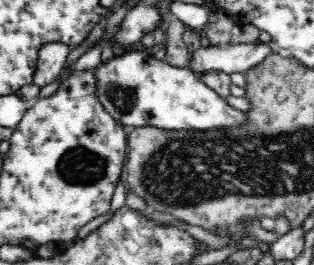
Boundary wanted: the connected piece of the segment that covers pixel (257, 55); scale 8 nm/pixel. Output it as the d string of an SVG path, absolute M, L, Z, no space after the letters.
M261 41L248 45L231 45L227 49L221 47L199 49L190 60L190 69L194 73L212 70L225 74L245 73L265 61L267 56L279 52L273 43Z

